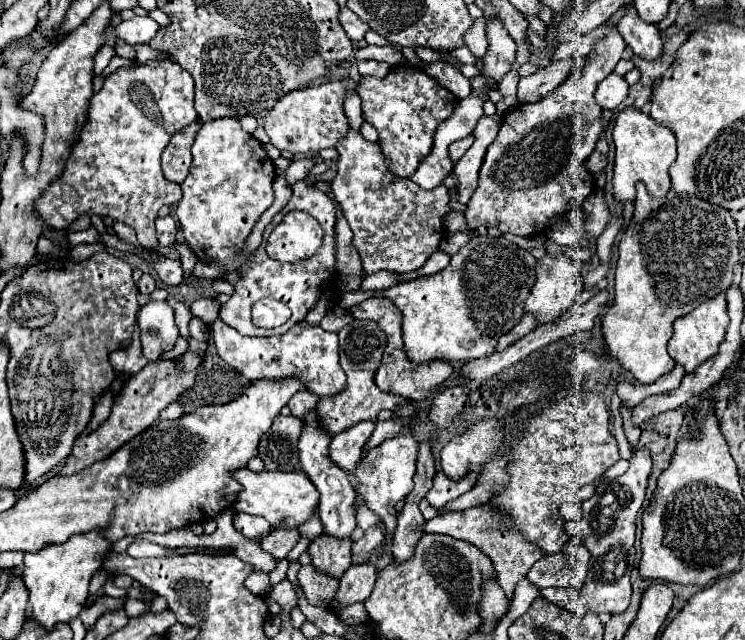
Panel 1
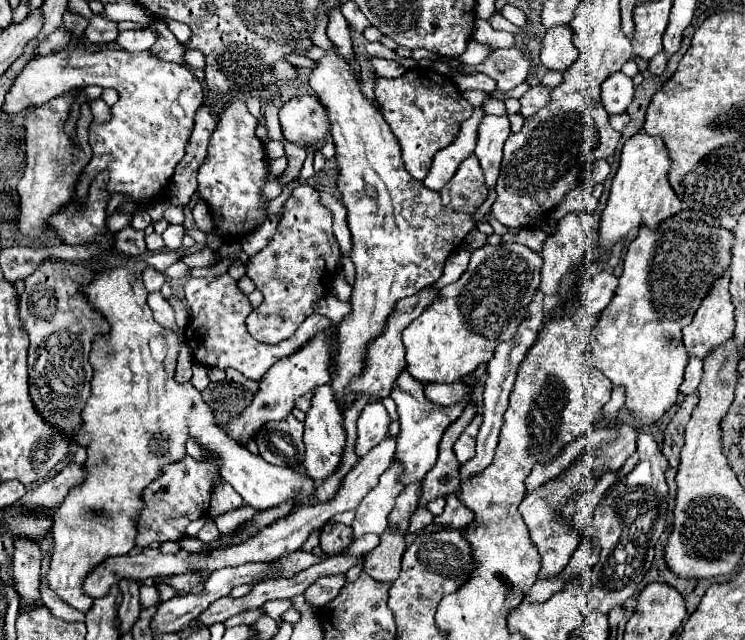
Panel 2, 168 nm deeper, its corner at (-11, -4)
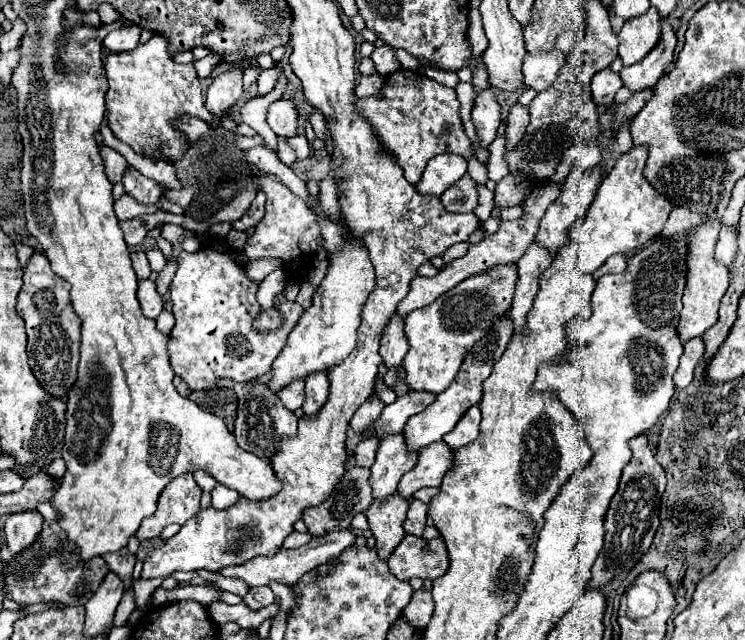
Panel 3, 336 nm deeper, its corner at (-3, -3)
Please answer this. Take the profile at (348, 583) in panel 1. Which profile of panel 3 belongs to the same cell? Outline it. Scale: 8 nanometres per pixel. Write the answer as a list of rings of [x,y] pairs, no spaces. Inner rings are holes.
[[[399,494],[389,496],[383,502],[373,500],[369,510],[365,512],[369,520],[369,528],[375,536],[375,548],[381,560],[389,560],[391,552],[399,546],[403,540],[403,522],[407,514],[409,502],[403,500]]]

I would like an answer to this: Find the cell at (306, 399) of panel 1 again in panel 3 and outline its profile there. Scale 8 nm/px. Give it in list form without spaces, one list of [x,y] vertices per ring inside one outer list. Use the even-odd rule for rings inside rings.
[[[297,380],[297,382],[291,382],[287,388],[283,388],[277,396],[287,410],[297,410],[305,402],[305,390],[303,388],[305,388],[305,382]]]

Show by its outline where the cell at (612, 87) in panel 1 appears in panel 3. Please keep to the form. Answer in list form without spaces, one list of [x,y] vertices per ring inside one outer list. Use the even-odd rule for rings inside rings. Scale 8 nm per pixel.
[[[605,68],[605,70],[597,72],[591,80],[591,92],[593,92],[595,104],[597,106],[611,106],[617,90],[621,86],[623,86],[621,76],[617,72],[613,72],[611,68]]]

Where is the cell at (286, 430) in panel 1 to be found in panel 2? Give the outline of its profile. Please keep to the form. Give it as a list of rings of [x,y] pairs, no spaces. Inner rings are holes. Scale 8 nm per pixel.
[[[289,415],[283,421],[269,421],[263,425],[253,441],[259,447],[259,455],[271,465],[291,465],[301,467],[305,445],[303,445],[303,423]]]

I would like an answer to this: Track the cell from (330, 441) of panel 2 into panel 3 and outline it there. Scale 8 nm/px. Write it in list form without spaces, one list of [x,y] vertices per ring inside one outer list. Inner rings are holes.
[[[317,372],[305,378],[305,404],[303,404],[303,418],[313,418],[327,402],[329,396],[329,380],[325,372]]]

